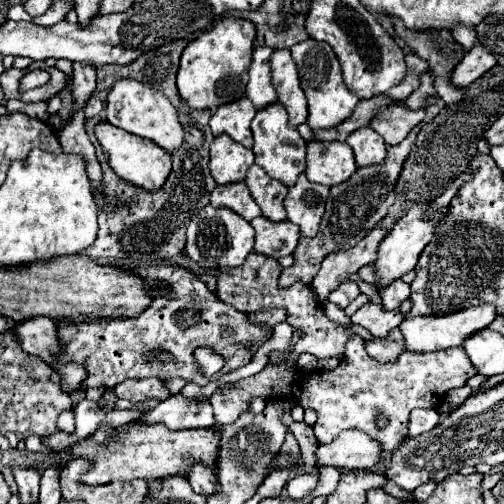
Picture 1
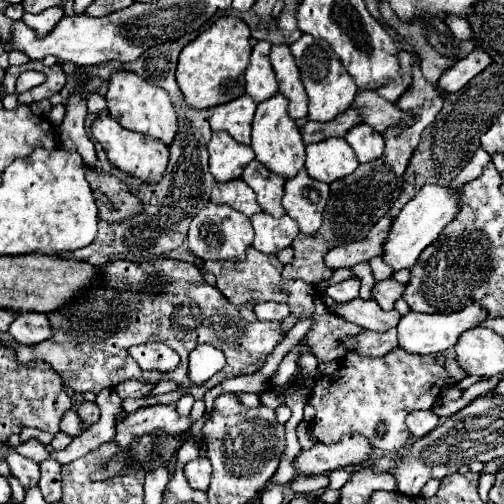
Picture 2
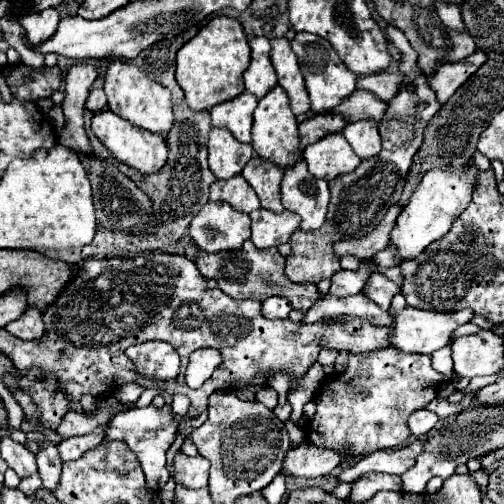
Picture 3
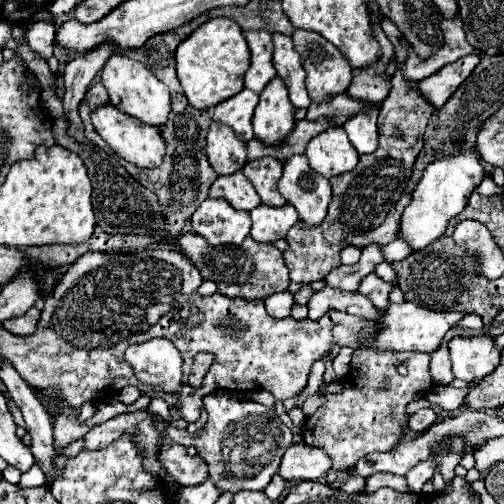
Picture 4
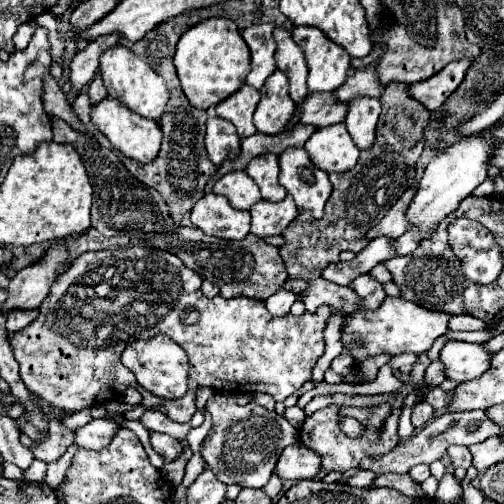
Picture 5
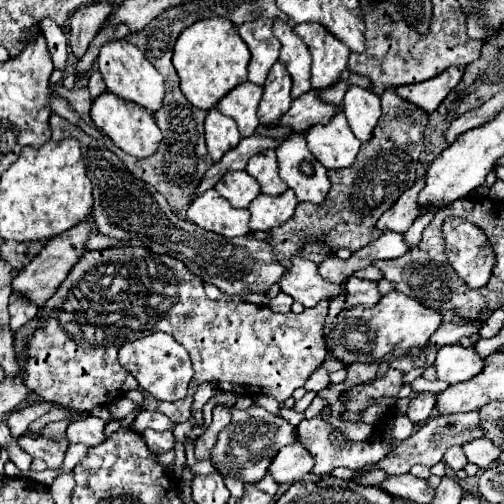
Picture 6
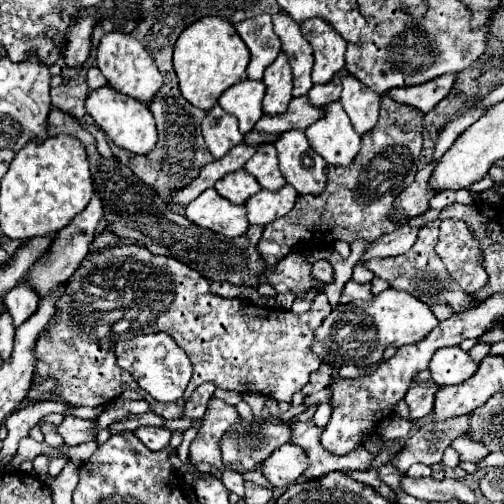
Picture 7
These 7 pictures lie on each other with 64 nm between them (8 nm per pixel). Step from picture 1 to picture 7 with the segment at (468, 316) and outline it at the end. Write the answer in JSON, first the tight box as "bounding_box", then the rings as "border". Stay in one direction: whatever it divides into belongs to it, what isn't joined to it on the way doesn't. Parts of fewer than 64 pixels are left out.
{"bounding_box":[312,288,438,368],"border":[[[388,288],[382,294],[376,296],[376,300],[370,302],[352,302],[352,304],[342,304],[338,310],[334,310],[322,326],[316,330],[316,344],[312,350],[320,356],[322,362],[328,362],[336,368],[344,364],[352,366],[370,366],[378,364],[384,350],[388,346],[406,346],[406,344],[416,344],[432,328],[436,328],[438,318],[434,312],[414,296]]]}

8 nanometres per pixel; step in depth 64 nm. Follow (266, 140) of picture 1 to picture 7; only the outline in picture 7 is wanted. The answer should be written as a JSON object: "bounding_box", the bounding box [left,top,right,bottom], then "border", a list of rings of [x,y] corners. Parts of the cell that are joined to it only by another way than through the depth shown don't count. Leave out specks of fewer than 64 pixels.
{"bounding_box":[262,52,292,116],"border":[[[280,52],[280,56],[266,68],[264,72],[266,96],[262,100],[262,110],[268,116],[276,116],[288,110],[292,100],[292,70],[288,64],[288,56]]]}

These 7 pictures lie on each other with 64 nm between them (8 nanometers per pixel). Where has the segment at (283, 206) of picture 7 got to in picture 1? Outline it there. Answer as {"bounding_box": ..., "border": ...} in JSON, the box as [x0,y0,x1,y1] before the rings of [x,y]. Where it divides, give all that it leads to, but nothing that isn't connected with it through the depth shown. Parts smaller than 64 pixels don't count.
{"bounding_box":[250,216,300,260],"border":[[[258,216],[250,224],[256,230],[254,250],[256,250],[256,254],[262,254],[262,256],[272,256],[276,260],[284,258],[294,252],[298,240],[300,240],[298,228],[288,220],[268,222],[268,218]]]}

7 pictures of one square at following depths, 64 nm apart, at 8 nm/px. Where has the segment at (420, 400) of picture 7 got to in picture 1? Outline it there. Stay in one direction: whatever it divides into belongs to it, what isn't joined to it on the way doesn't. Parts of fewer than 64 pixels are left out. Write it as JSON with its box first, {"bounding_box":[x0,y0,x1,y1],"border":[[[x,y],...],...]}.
{"bounding_box":[408,408,440,436],"border":[[[432,408],[432,410],[414,410],[412,414],[410,414],[410,424],[408,424],[408,428],[410,428],[410,436],[420,436],[420,434],[424,434],[424,432],[430,432],[436,424],[440,422],[440,414]]]}

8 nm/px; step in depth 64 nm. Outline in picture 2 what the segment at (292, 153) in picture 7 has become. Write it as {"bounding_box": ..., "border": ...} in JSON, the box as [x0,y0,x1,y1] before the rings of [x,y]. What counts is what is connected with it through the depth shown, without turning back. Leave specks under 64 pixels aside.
{"bounding_box":[282,168,328,234],"border":[[[304,168],[294,178],[286,180],[282,206],[286,214],[298,222],[302,234],[314,234],[320,228],[328,194],[328,184],[312,180]]]}

